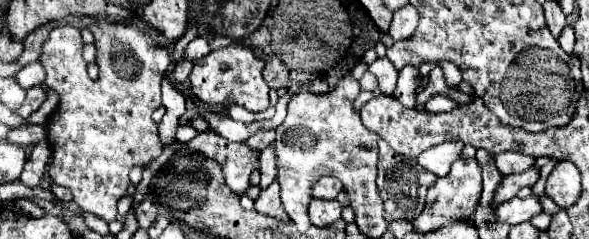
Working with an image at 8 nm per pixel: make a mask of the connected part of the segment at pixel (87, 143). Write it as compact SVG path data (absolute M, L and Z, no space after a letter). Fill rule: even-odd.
M96 21L96 23L92 23L88 29L90 29L90 33L94 35L94 45L96 45L96 63L98 63L98 67L100 67L100 79L98 79L98 81L92 80L88 73L86 73L86 63L84 63L84 59L82 59L82 45L84 45L84 43L82 43L82 37L80 37L80 29L76 29L76 27L56 27L56 29L52 29L50 39L44 43L44 49L42 49L42 55L40 55L40 61L42 61L46 73L45 84L58 93L60 100L58 109L50 115L50 119L48 119L48 123L46 123L48 141L50 141L50 145L52 145L52 159L50 159L50 165L48 165L48 173L50 173L52 181L54 181L56 185L62 185L62 187L66 187L66 189L72 191L74 201L76 201L84 211L90 211L90 213L102 217L106 223L110 223L110 221L114 221L114 219L118 217L118 209L116 209L118 199L126 193L126 189L128 189L128 185L130 185L128 173L130 173L134 167L144 167L144 165L148 165L148 163L150 163L152 159L156 159L156 157L160 155L160 151L162 151L158 127L156 127L156 123L152 121L152 111L154 111L156 107L160 107L160 103L162 103L162 101L160 101L160 83L162 83L164 71L166 71L168 65L172 63L172 57L170 57L168 49L160 43L160 39L158 39L158 35L156 35L154 31L140 29L140 27L126 27L126 25L110 25L108 21Z

